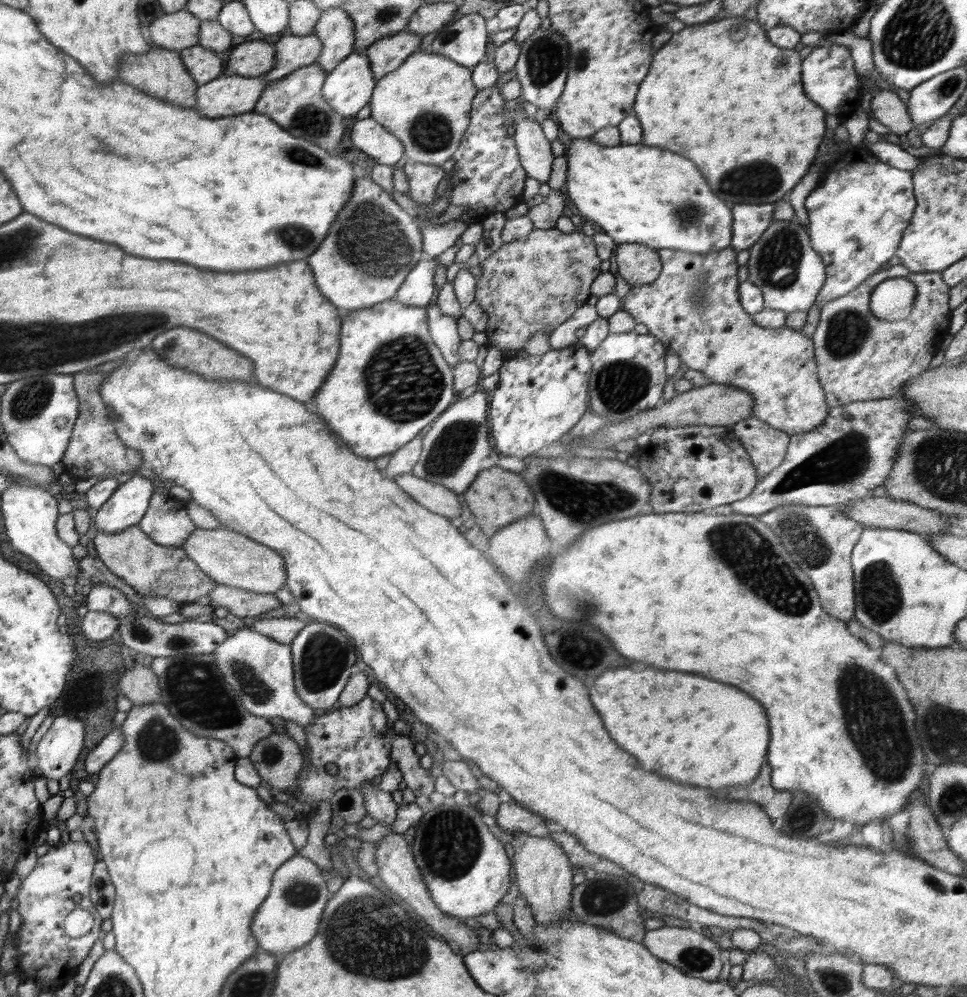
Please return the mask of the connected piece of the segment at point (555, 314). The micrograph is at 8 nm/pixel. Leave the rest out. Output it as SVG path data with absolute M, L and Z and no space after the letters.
M556 227L548 230L535 228L526 236L504 243L497 252L480 263L475 273L475 300L487 316L484 332L489 341L486 345L501 352L516 351L521 353L524 343L534 331L550 331L566 322L578 308L587 304L591 297L594 280L602 273L601 262L593 238L582 230L564 233Z

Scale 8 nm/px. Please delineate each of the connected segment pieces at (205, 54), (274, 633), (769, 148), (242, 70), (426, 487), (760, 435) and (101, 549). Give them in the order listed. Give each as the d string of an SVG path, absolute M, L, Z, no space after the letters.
M197 45L178 54L200 86L218 78L222 72L222 60L218 58L218 54L205 47Z
M297 616L293 617L269 617L252 623L252 628L276 642L290 644L298 633L305 628L305 623Z
M740 16L706 22L706 24L696 24L696 26L686 26L684 30L674 34L672 40L656 52L648 76L644 78L644 82L640 83L633 111L638 116L643 130L641 142L646 146L668 148L676 154L682 154L684 158L690 158L698 166L698 170L702 172L702 176L706 178L706 182L710 184L714 194L718 194L717 197L726 202L730 208L735 204L742 203L775 203L786 193L790 193L794 186L800 182L800 178L806 174L806 170L810 168L810 164L816 156L816 148L820 146L822 136L826 132L826 122L824 122L826 112L820 110L814 102L810 102L802 90L802 80L800 80L800 62L802 61L799 49L782 48L780 50L778 46L770 42L767 31L757 20L746 20Z
M254 39L239 44L232 50L226 64L226 76L259 77L269 73L277 64L274 44Z
M411 472L392 478L418 504L445 517L460 517L462 514L458 494L433 482L414 476Z
M752 416L732 427L734 436L749 454L759 480L782 464L791 439L787 432Z
M130 525L120 533L97 531L92 541L98 558L142 596L165 596L182 605L192 604L217 586L217 582L202 571L184 549L154 542L138 525Z

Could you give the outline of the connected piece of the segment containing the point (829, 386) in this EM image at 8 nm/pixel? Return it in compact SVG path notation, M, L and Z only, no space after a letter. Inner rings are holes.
M890 265L888 270L872 274L854 291L835 298L822 306L820 323L812 335L814 358L817 364L818 381L825 393L828 408L844 406L851 402L869 401L896 397L906 383L920 377L929 368L932 357L940 351L940 345L948 333L951 322L949 293L951 288L944 283L942 272L914 273L906 266ZM906 278L916 287L916 300L912 313L896 323L878 320L870 311L870 296L876 287L888 279Z

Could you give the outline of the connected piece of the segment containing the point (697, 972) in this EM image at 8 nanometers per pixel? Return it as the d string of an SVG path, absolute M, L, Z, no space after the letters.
M675 924L650 930L641 940L641 943L656 957L681 970L692 978L703 978L707 981L716 981L724 966L725 953L717 945L715 939L702 935L693 925Z

